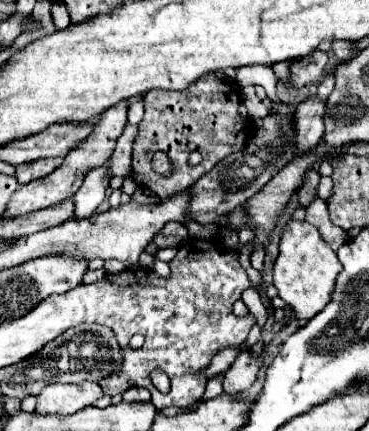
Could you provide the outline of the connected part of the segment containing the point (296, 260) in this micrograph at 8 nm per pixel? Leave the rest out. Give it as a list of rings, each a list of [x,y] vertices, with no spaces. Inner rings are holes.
[[[291,220],[285,224],[279,244],[279,256],[273,268],[273,284],[279,290],[279,296],[297,312],[299,320],[311,320],[317,312],[321,312],[321,308],[325,308],[339,272],[341,264],[337,254],[313,224],[305,220]]]

